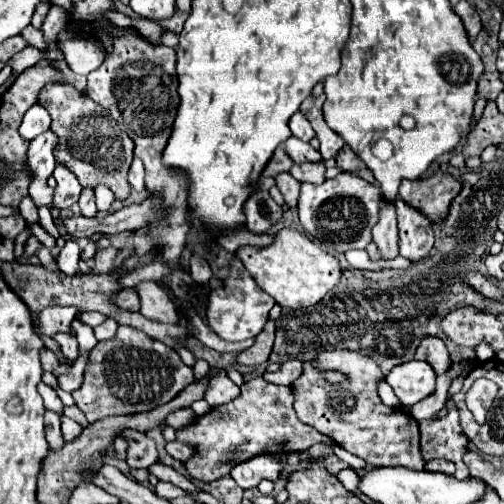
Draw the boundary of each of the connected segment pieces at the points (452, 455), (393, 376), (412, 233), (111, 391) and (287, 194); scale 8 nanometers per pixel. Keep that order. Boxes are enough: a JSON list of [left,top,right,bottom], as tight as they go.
[[418,399,469,481],[385,359,437,407],[395,201,433,261],[73,325,193,423],[275,173,301,209]]

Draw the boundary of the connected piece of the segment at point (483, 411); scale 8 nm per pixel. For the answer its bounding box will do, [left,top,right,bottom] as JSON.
[467,379,495,425]

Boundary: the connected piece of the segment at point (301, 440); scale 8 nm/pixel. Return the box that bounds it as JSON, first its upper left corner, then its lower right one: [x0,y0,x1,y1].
[177,377,333,483]

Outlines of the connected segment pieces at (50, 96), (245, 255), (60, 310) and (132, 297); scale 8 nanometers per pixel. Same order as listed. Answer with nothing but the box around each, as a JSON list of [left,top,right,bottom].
[[37,83,133,201],[237,229,341,309],[39,305,77,337],[111,289,139,311]]

